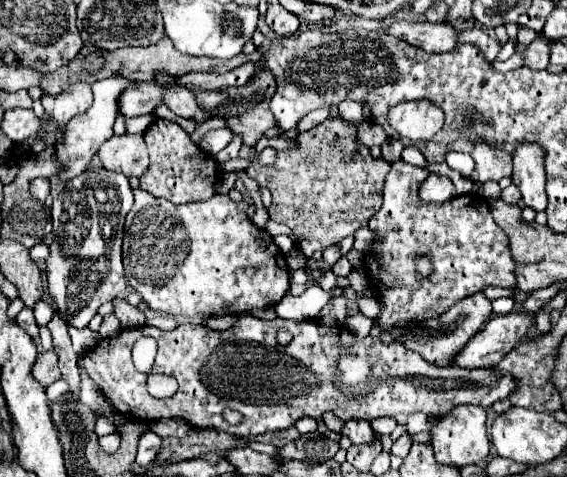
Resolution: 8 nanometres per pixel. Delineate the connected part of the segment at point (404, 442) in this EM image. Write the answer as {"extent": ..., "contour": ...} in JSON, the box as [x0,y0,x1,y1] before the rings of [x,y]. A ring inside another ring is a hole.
{"extent":[391,435,413,457],"contour":[[[401,435],[401,437],[393,443],[391,455],[397,455],[397,457],[407,457],[411,443],[413,443],[413,441],[411,441],[411,435]]]}

